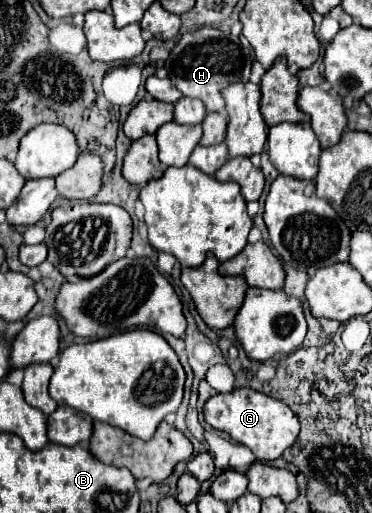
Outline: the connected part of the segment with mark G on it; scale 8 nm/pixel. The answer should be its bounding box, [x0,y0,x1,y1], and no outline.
[204,387,300,463]

